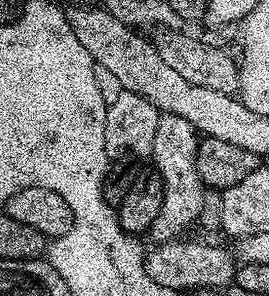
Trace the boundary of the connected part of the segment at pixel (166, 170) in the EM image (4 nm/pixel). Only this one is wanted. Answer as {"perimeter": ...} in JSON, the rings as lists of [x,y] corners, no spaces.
{"perimeter":[[[163,114],[157,124],[157,136],[153,136],[151,158],[155,162],[154,173],[163,184],[163,203],[153,227],[153,234],[159,237],[160,243],[178,239],[182,230],[187,230],[198,223],[201,212],[202,194],[205,189],[199,179],[195,154],[199,150],[201,138],[189,120],[181,120],[176,114]]]}

